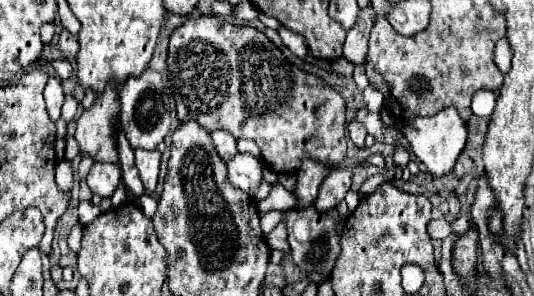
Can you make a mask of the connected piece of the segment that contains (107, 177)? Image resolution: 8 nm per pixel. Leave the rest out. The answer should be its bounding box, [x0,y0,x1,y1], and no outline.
[87,163,121,197]

